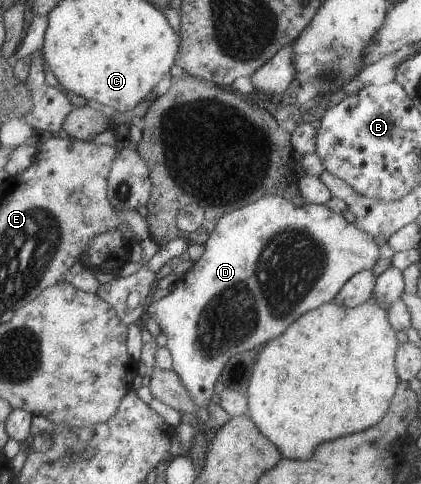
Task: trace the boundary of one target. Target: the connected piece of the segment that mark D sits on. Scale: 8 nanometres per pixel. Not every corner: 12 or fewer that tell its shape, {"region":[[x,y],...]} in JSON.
{"region":[[276,195],[147,308],[210,418],[232,356],[333,302],[380,245]]}

